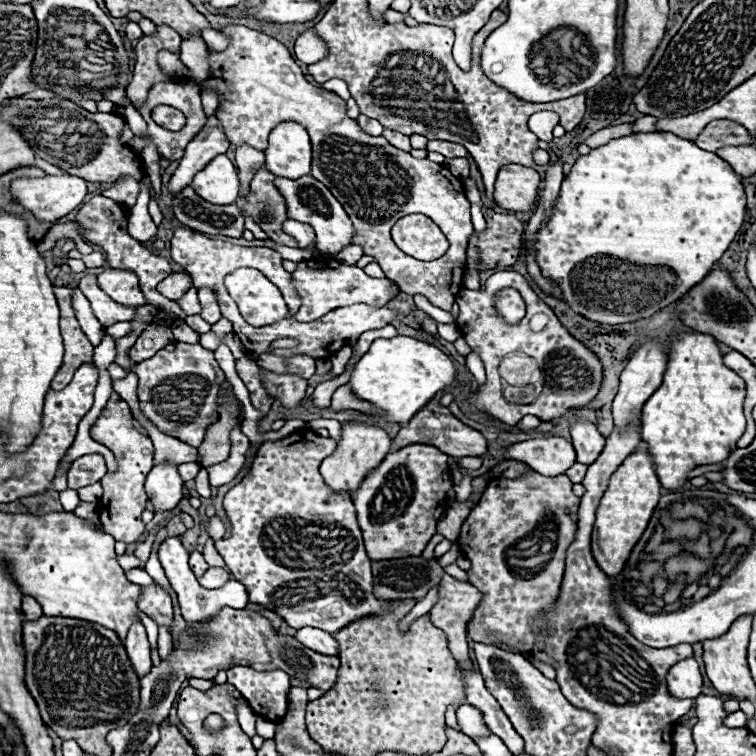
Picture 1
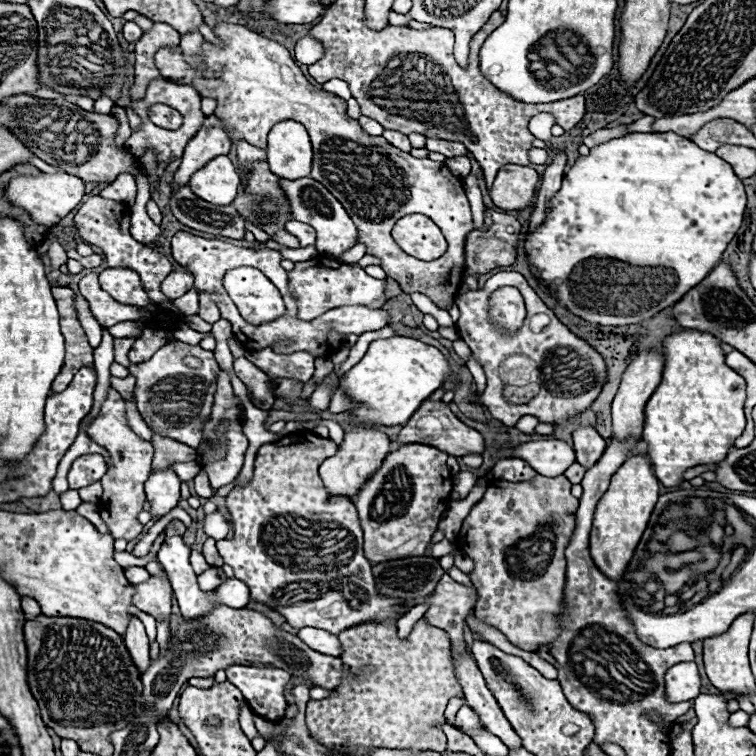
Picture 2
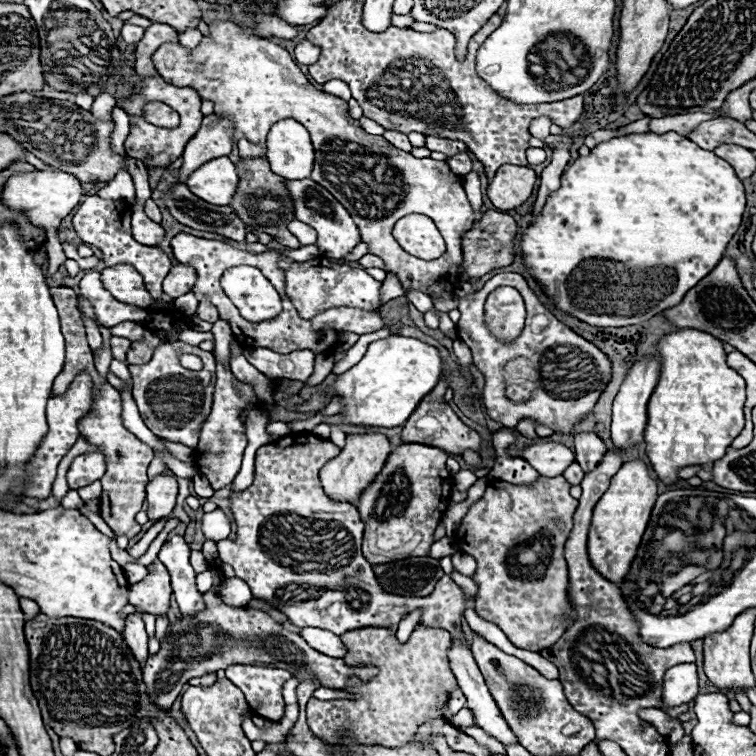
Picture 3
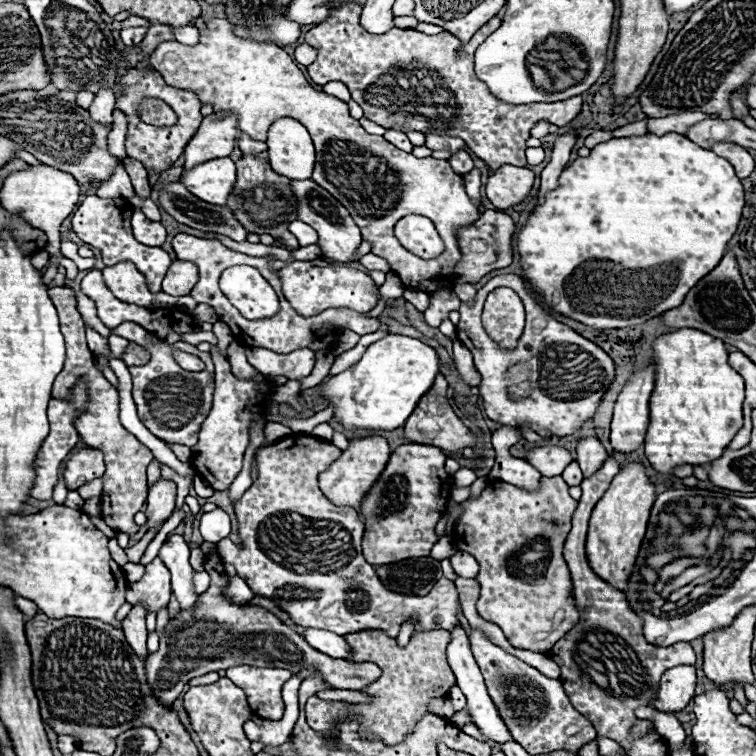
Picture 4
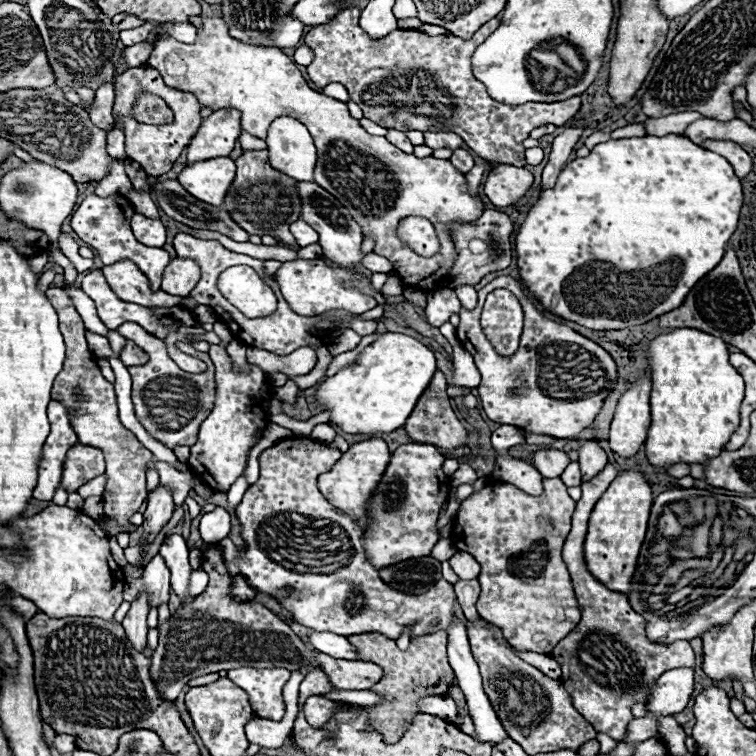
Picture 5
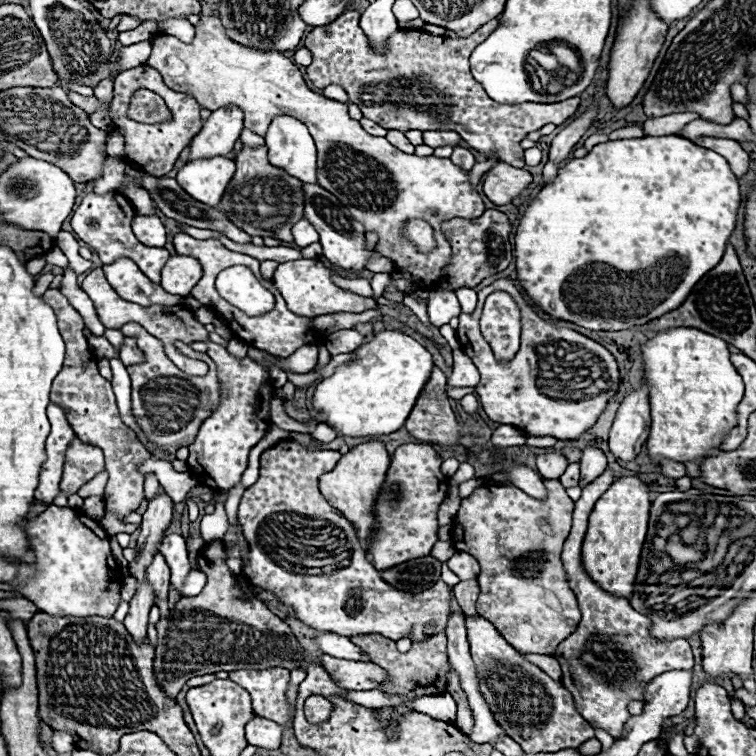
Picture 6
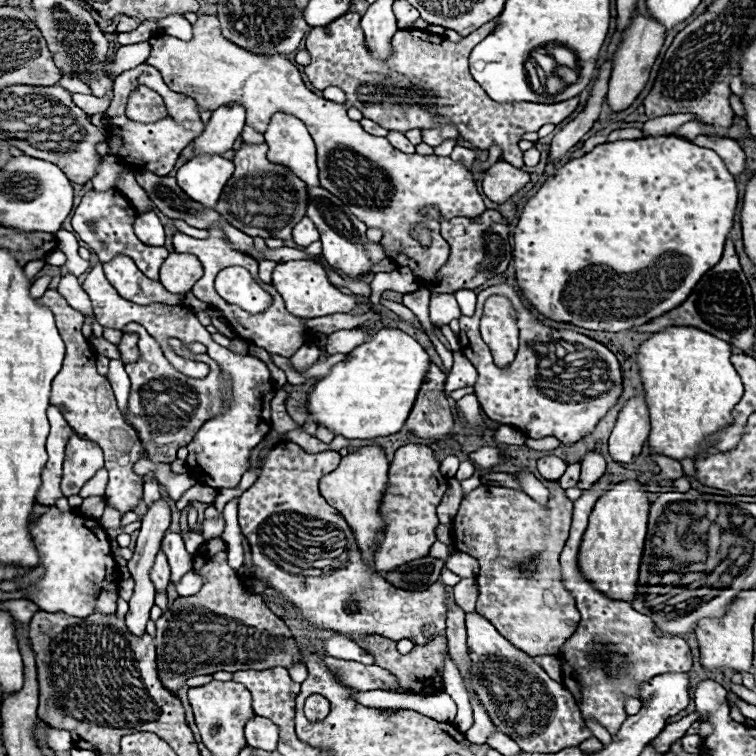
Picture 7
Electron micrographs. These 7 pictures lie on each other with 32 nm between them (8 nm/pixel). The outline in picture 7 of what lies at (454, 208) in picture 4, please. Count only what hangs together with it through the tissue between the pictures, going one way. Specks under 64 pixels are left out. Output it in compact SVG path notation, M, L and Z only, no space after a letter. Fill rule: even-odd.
M198 16L198 22L192 26L194 38L190 42L182 42L162 32L154 34L158 38L148 40L152 54L146 62L158 62L158 70L170 90L182 90L182 94L196 100L200 110L210 112L230 102L242 104L246 110L246 126L252 126L260 134L266 132L266 126L276 112L300 118L316 142L320 186L340 198L368 228L382 230L380 246L384 254L394 260L398 268L408 266L420 286L426 286L426 282L436 278L450 256L450 246L440 236L440 220L424 216L422 208L436 206L442 220L480 216L486 206L476 190L470 170L450 158L434 154L402 154L400 150L394 150L386 138L364 132L360 122L348 118L344 104L330 102L310 92L304 86L298 68L288 58L280 54L254 54L234 46L234 42L222 36L216 16ZM416 222L424 222L432 232L432 246L428 250L416 246L410 236L410 226Z

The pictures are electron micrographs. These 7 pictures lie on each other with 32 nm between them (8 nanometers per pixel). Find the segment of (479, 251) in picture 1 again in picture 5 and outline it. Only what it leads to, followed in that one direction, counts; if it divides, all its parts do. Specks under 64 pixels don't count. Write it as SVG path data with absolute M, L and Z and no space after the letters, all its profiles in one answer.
M484 210L484 214L470 224L456 224L452 228L452 238L454 238L458 258L450 270L450 282L446 284L446 288L456 288L462 284L474 286L486 274L504 270L506 266L510 266L510 262L512 262L512 244L510 244L512 230L514 230L514 224L512 224L510 216L504 212L498 212L498 210Z

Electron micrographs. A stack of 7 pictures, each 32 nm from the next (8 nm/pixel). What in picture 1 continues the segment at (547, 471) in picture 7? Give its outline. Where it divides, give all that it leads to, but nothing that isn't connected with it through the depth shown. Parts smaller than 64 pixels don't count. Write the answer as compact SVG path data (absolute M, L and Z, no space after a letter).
M550 436L506 446L504 460L520 460L532 466L542 476L558 476L564 474L576 462L576 452L568 440Z

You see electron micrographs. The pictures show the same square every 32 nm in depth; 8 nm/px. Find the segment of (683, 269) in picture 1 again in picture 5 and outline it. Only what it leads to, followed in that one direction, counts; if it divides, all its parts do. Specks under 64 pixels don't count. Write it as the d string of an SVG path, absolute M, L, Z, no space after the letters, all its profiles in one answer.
M666 134L662 138L658 136L636 138L634 136L634 138L620 138L620 140L608 140L608 142L596 144L586 158L576 158L574 162L568 162L566 168L560 172L556 186L550 190L544 190L540 194L540 200L530 208L524 224L520 226L516 234L520 280L548 312L574 320L586 328L622 330L636 324L644 324L656 318L658 314L666 314L666 310L674 310L674 306L680 306L686 294L690 292L690 288L710 270L714 270L714 266L718 266L718 262L722 260L726 252L726 244L738 226L742 204L744 204L742 184L738 176L734 174L732 166L722 156L714 154L712 150L696 146L686 136L680 136L680 134Z

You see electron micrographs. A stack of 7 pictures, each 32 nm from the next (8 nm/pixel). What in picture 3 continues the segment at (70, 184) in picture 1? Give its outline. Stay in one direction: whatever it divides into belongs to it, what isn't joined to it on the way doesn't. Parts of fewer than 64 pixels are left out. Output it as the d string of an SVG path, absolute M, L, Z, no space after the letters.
M36 170L11 176L6 182L6 192L2 192L2 199L6 206L12 210L22 210L34 226L46 228L48 234L48 272L46 276L52 276L62 262L66 262L66 254L62 250L62 244L58 242L58 226L62 218L66 218L80 202L82 198L82 182L74 178L72 174L60 172L60 170Z

